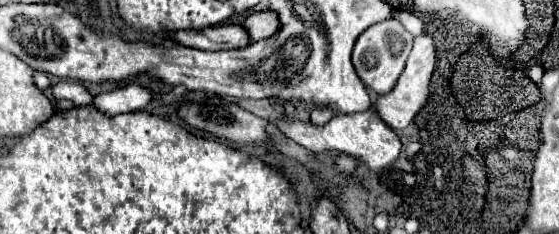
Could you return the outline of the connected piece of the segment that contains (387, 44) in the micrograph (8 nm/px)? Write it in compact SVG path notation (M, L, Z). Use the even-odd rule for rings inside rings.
M387 19L383 23L369 27L367 31L361 33L361 37L357 39L355 49L353 49L353 67L359 75L359 79L379 95L391 91L391 87L395 87L395 83L405 67L411 45L413 45L413 35L397 19Z

